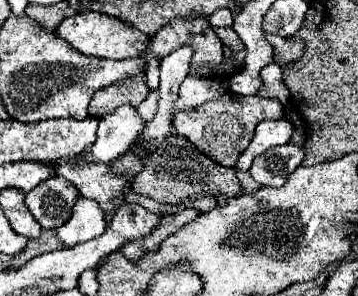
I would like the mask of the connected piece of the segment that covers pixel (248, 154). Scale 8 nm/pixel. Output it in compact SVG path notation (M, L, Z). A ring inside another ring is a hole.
M267 119L267 121L261 121L257 125L257 129L255 129L253 141L241 153L241 157L237 161L237 169L249 171L251 169L251 161L257 155L267 151L269 147L289 143L291 141L291 133L293 133L293 123L289 119Z

